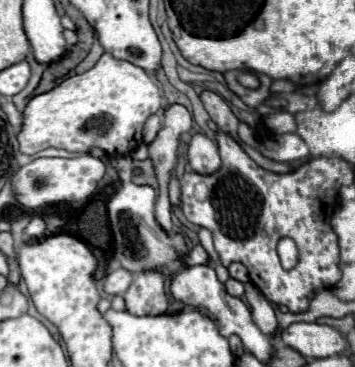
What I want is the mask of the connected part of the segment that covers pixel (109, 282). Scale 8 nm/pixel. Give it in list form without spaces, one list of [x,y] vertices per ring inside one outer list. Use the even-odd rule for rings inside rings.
[[[118,268],[114,272],[110,272],[106,278],[104,278],[104,292],[110,294],[110,296],[116,296],[116,294],[124,294],[132,282],[132,274],[124,268]]]

